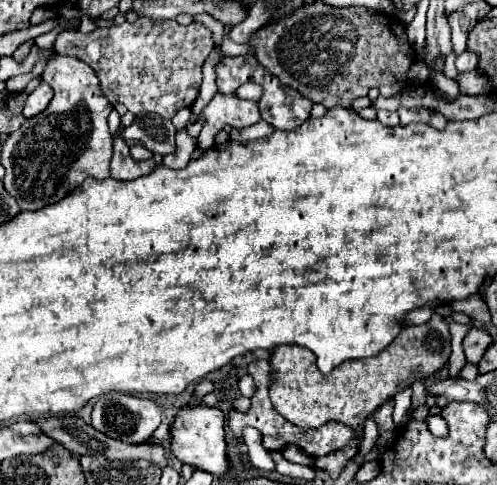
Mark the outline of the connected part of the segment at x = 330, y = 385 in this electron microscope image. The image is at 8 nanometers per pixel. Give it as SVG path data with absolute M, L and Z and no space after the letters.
M433 314L433 318L421 326L405 326L401 334L377 356L369 360L349 360L337 366L331 374L321 374L316 366L315 354L309 348L303 346L279 346L273 352L271 366L275 370L275 382L271 386L271 402L275 410L289 420L291 424L299 428L319 428L327 422L341 422L345 426L351 426L353 430L361 430L359 426L365 424L365 418L369 418L379 406L383 406L387 400L391 400L399 390L409 388L415 380L423 380L433 376L437 370L441 370L451 356L451 334L449 324L443 320L443 316Z

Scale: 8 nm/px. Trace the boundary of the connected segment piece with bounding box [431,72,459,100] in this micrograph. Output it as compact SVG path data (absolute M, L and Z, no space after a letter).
M433 72L433 74L431 74L431 82L435 82L435 84L445 92L445 96L449 96L451 100L455 100L455 98L459 96L459 82L457 80L447 78L445 74Z

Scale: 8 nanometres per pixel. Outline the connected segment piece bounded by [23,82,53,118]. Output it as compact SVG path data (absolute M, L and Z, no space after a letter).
M43 82L37 90L33 90L27 100L25 100L25 108L23 108L23 114L25 118L31 118L31 116L37 116L39 112L43 112L47 108L47 104L51 102L53 98L53 90Z

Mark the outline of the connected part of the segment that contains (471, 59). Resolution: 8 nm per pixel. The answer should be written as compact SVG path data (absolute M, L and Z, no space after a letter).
M465 50L463 54L457 56L457 70L459 72L469 72L469 70L475 70L475 68L477 68L477 56L475 54Z

